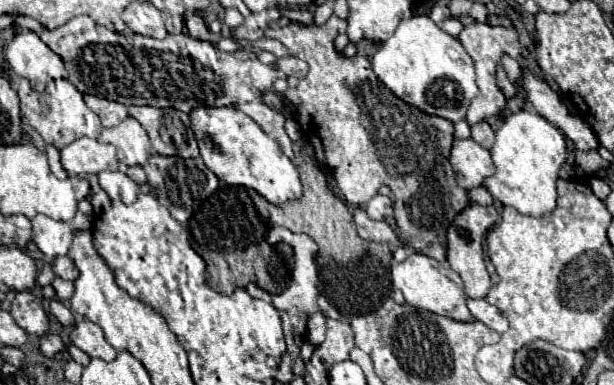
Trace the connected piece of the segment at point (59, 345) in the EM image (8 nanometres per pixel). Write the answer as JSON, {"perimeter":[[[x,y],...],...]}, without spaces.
{"perimeter":[[[49,333],[49,335],[41,337],[41,353],[43,353],[43,355],[53,357],[55,353],[61,353],[61,351],[65,351],[65,345],[63,345],[63,341],[61,341],[59,335]]]}

